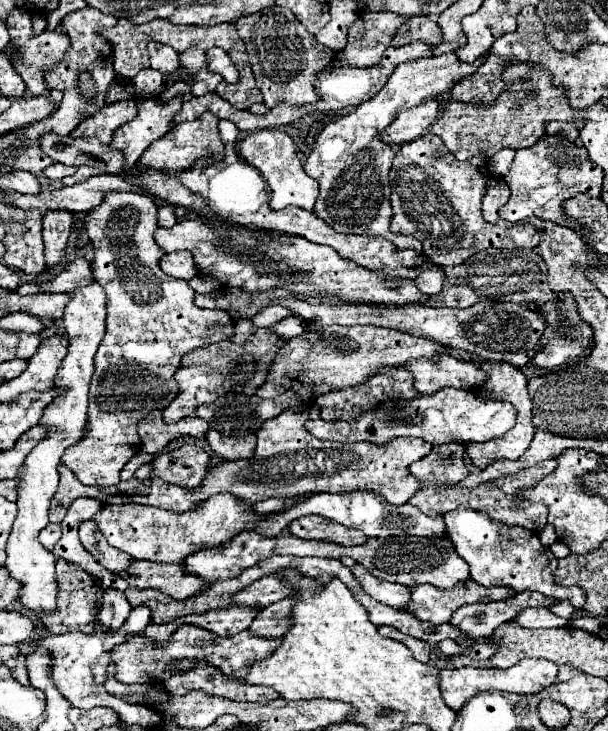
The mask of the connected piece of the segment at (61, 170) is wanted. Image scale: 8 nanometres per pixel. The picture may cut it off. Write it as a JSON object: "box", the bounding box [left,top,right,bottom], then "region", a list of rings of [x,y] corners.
{"box":[44,163,76,179],"region":[[[54,163],[54,165],[50,165],[48,169],[44,169],[44,175],[46,175],[48,179],[62,179],[62,177],[72,175],[74,171],[76,171],[76,167],[66,167],[66,165],[62,165],[62,163]]]}

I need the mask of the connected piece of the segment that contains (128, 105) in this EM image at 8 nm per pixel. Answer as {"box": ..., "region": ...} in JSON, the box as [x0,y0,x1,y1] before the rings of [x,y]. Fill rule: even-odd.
{"box":[70,101,136,145],"region":[[[122,101],[108,107],[102,107],[94,117],[84,119],[70,137],[96,137],[102,141],[102,145],[110,145],[114,131],[130,121],[136,115],[136,103],[134,101]]]}

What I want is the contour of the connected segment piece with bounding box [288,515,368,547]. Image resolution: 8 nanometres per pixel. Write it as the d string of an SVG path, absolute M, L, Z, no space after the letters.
M308 515L308 517L300 517L294 519L288 525L288 531L300 539L316 539L316 541L330 541L330 543L338 543L338 545L362 545L368 537L358 531L358 529L350 529L344 527L332 519L326 517L318 517L318 515Z

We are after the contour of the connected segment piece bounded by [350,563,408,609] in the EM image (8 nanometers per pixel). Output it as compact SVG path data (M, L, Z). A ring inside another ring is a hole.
M352 565L350 567L352 575L356 577L356 581L360 583L360 587L376 601L390 605L394 609L400 609L406 605L408 601L408 587L398 585L398 583L388 583L388 581L380 581L378 577L374 577L372 573L368 573L362 565Z

